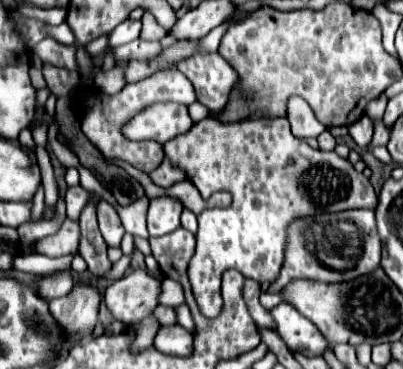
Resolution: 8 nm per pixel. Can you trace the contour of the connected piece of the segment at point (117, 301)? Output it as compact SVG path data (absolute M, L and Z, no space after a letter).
M146 268L136 269L106 289L104 301L124 325L138 323L152 315L160 297L160 279L150 277Z

